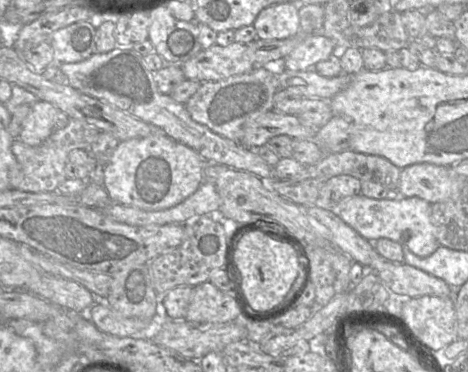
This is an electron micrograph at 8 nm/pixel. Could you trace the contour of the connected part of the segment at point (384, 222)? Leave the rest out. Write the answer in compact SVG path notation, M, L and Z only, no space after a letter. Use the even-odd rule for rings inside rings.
M358 194L337 202L323 201L318 197L315 205L333 212L364 239L371 242L387 238L407 246L420 258L430 256L440 246L436 238L436 228L431 223L431 204L418 197L399 196L396 199L374 199Z

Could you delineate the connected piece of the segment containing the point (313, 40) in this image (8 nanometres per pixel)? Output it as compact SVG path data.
M322 32L309 34L284 58L285 69L313 69L316 63L328 58L335 50L334 42Z

